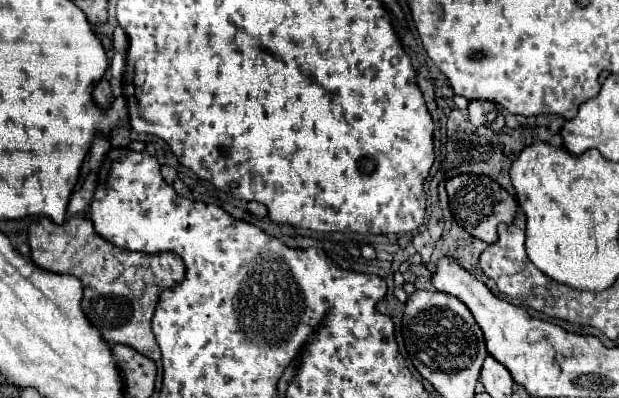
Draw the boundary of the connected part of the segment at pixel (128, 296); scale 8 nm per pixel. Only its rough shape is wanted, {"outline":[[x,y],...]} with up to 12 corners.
{"outline":[[86,217],[30,229],[32,261],[82,279],[108,343],[154,357],[152,315],[186,275],[176,253],[136,253]]}

